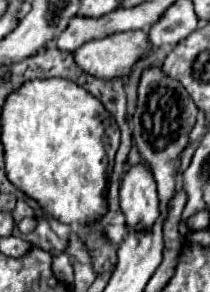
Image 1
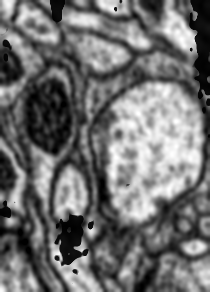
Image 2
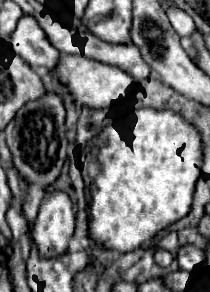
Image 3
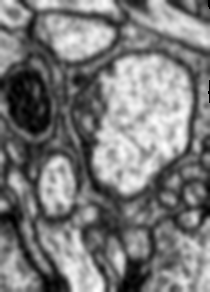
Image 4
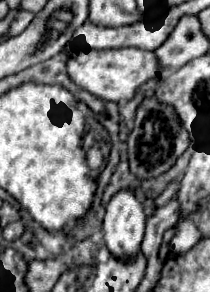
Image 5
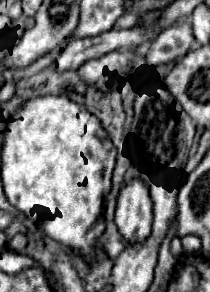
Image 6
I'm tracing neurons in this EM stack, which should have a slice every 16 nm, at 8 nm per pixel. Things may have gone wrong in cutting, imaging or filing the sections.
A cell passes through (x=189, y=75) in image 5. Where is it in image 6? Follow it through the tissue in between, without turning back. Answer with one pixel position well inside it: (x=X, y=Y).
(x=199, y=82)

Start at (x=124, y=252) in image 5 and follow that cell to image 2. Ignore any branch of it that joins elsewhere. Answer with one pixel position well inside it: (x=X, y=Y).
(x=70, y=191)

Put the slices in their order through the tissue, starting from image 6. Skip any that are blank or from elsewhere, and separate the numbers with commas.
6, 2, 1, 3, 4, 5

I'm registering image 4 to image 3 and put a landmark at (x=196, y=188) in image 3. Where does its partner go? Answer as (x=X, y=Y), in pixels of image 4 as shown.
(x=191, y=125)

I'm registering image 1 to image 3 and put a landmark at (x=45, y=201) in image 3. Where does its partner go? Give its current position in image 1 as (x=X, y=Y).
(x=150, y=178)

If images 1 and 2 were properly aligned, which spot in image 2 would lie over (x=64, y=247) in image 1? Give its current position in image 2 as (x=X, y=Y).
(x=145, y=247)

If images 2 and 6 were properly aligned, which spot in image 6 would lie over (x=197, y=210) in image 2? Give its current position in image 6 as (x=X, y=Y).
(x=6, y=225)

